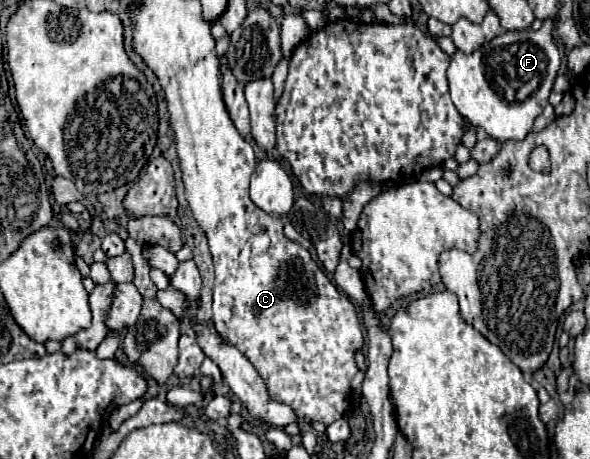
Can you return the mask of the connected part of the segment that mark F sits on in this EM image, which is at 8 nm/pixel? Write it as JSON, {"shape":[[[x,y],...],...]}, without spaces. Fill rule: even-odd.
{"shape":[[[545,20],[537,32],[531,28],[501,32],[499,38],[483,44],[473,54],[463,54],[461,50],[455,52],[447,70],[451,100],[461,116],[491,138],[499,142],[523,140],[547,104],[559,64],[561,56],[553,42],[551,20]],[[487,62],[501,62],[501,72],[487,68]]]}

